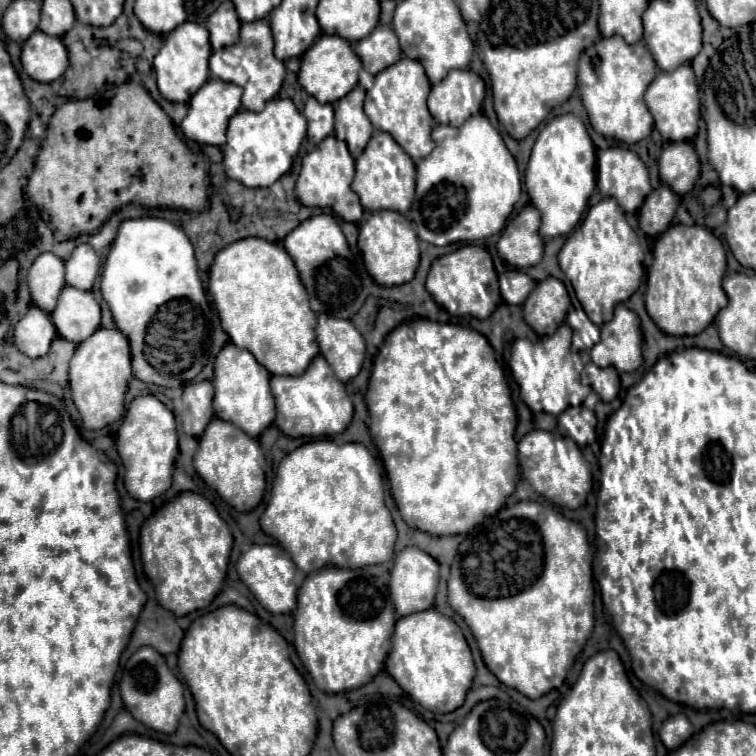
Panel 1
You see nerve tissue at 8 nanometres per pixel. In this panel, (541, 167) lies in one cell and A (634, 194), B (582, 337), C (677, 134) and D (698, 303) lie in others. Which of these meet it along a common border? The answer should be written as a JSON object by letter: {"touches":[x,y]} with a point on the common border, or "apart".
{"A":{"touches":[596,170]},"B":"apart","C":"apart","D":"apart"}

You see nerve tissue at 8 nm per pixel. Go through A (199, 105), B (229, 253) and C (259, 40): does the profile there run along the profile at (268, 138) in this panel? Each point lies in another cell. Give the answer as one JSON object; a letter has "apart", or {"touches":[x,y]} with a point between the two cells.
{"A":{"touches":[227,127]},"B":"apart","C":{"touches":[261,109]}}

